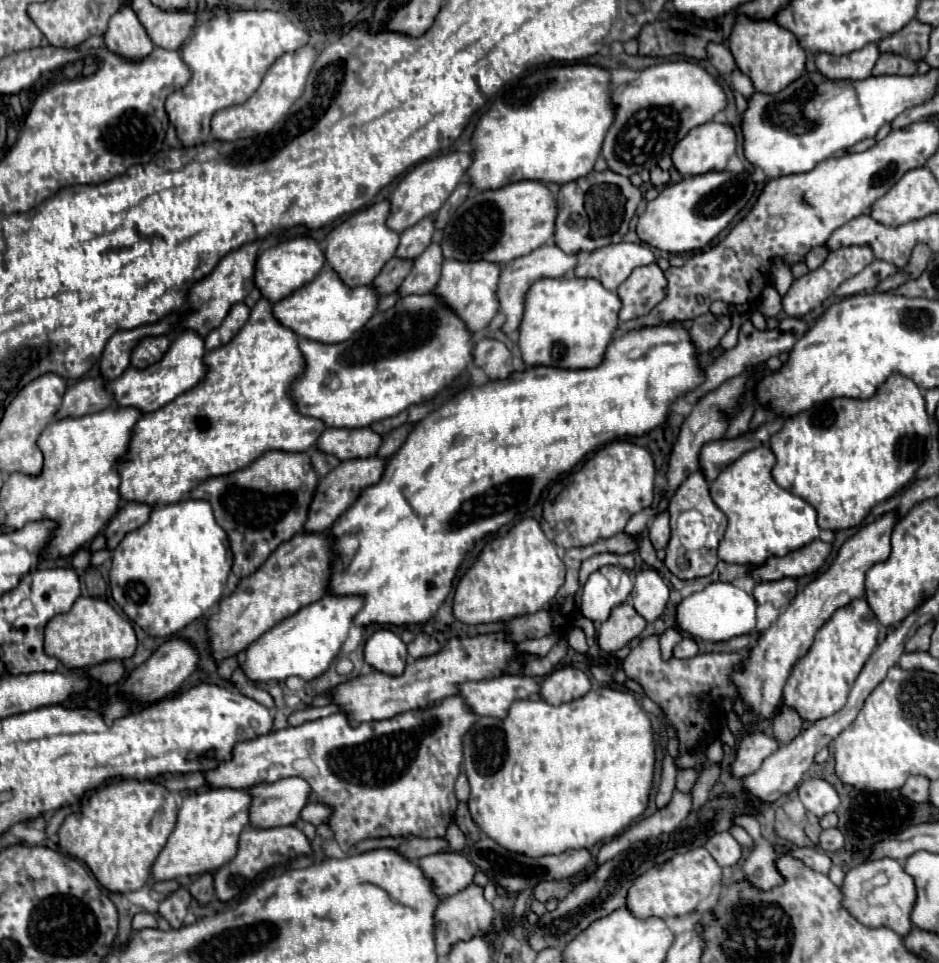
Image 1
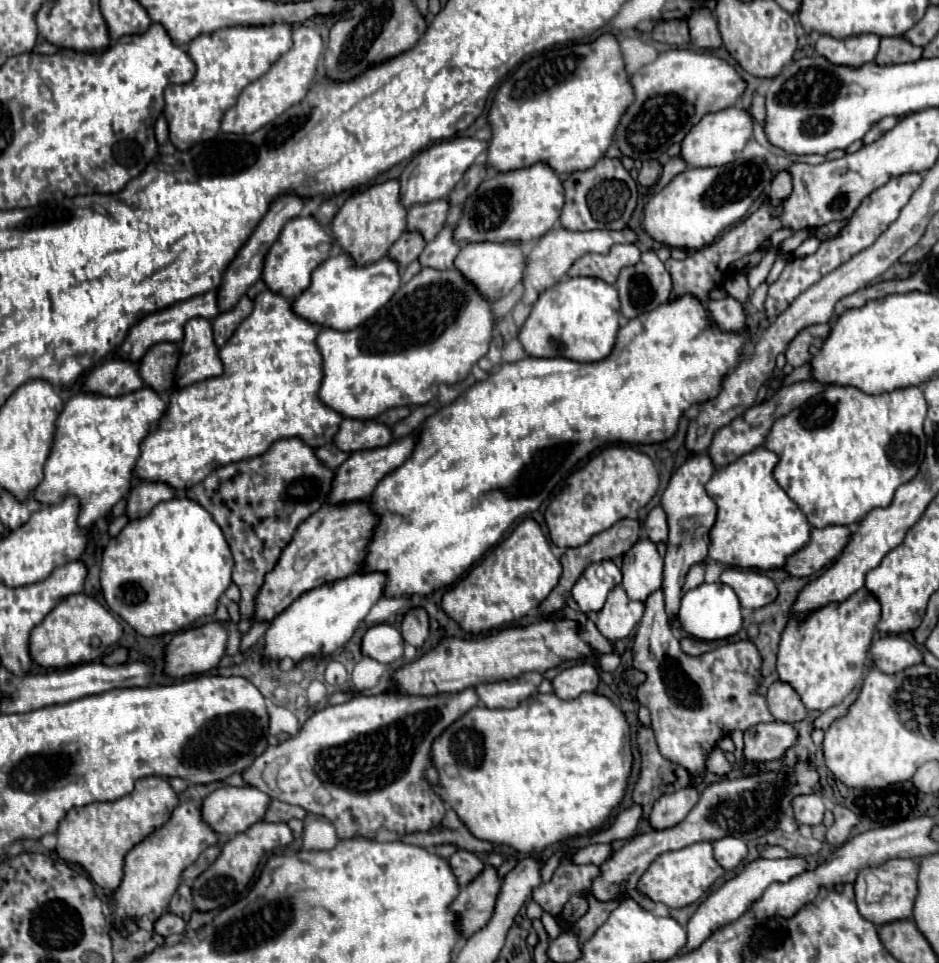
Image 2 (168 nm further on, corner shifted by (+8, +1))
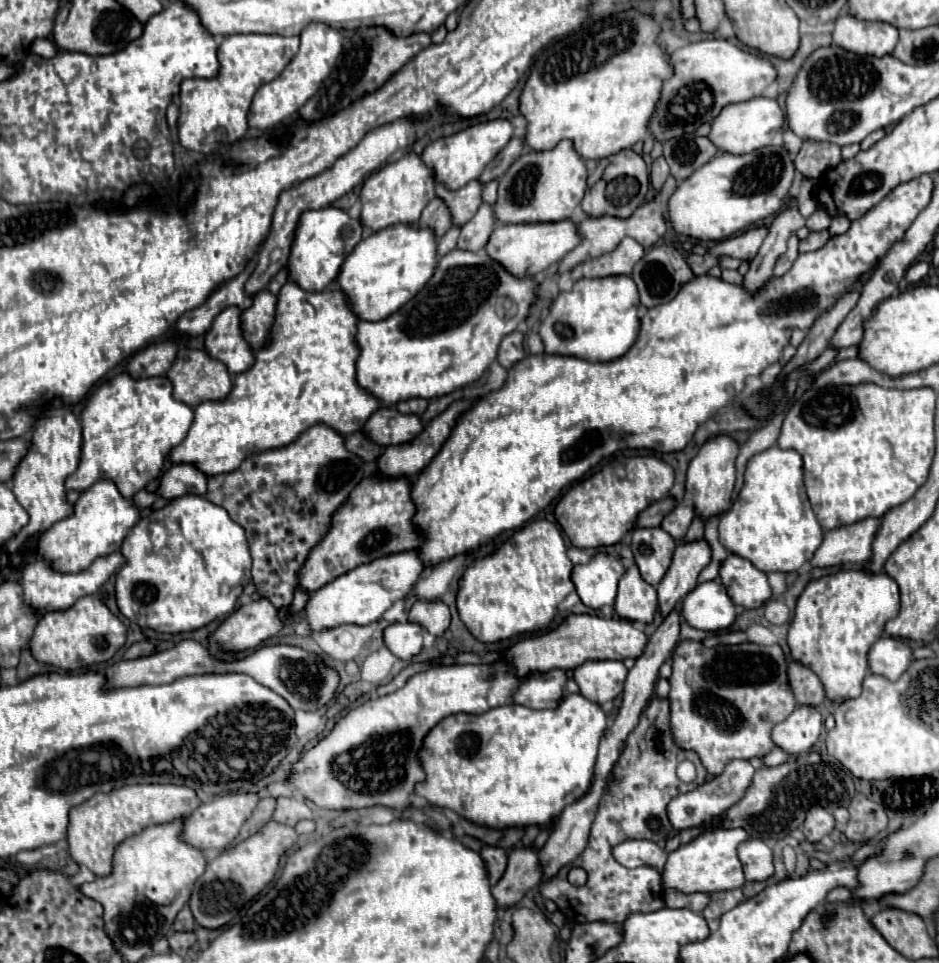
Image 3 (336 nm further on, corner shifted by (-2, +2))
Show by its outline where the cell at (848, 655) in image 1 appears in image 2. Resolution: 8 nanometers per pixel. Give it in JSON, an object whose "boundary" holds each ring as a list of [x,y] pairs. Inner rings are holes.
{"boundary":[[[866,588],[856,590],[844,602],[830,602],[806,614],[804,620],[792,616],[778,646],[778,676],[784,678],[810,710],[828,710],[860,684],[868,662],[868,646],[874,626],[880,620],[880,604]]]}

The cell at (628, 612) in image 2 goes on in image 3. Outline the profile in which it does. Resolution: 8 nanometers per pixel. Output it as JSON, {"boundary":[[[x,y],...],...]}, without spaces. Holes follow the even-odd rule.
{"boundary":[[[630,567],[618,583],[618,595],[614,603],[616,615],[634,623],[648,625],[654,619],[656,605],[656,587],[642,581],[638,569]]]}

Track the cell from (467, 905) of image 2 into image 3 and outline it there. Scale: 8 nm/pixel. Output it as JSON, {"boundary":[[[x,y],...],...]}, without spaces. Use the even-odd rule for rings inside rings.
{"boundary":[[[514,847],[508,853],[506,873],[502,881],[492,887],[492,895],[498,907],[514,907],[528,889],[536,887],[542,879],[542,871],[538,867],[538,853],[530,847]]]}

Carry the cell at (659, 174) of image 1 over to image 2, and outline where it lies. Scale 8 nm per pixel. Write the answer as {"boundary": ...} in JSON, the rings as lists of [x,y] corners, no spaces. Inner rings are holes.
{"boundary":[[[648,160],[648,162],[644,162],[642,168],[640,168],[640,172],[638,172],[638,182],[640,182],[644,188],[654,186],[654,184],[658,182],[658,178],[660,178],[660,170],[662,170],[662,166],[660,166],[658,160]]]}

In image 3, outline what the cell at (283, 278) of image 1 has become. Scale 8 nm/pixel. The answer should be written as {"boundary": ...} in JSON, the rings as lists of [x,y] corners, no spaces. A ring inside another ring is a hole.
{"boundary":[[[324,207],[318,211],[306,211],[300,215],[294,243],[288,259],[288,275],[292,281],[298,281],[306,291],[322,291],[326,289],[338,275],[342,261],[362,239],[364,227],[358,219],[348,217],[346,211],[336,207]]]}

